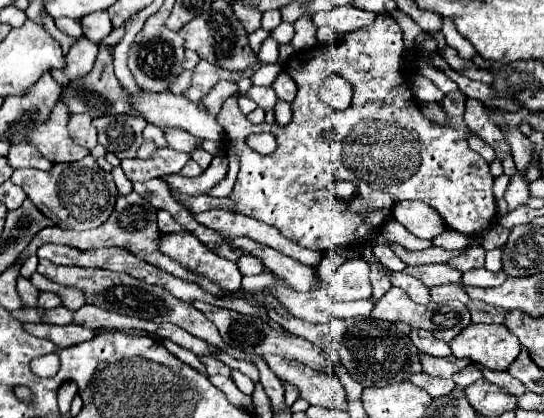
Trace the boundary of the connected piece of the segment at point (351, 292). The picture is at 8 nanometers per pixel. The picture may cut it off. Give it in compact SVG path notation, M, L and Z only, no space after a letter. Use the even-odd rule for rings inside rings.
M362 257L344 261L328 285L328 297L332 301L368 299L370 295L372 295L370 267Z

